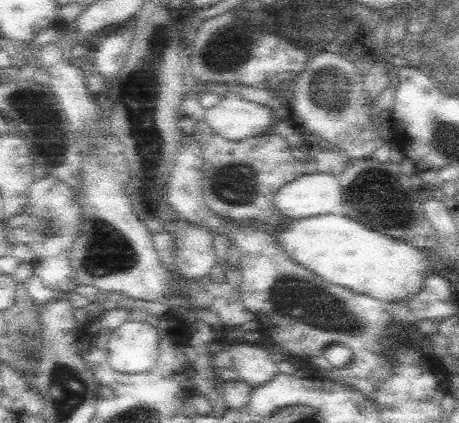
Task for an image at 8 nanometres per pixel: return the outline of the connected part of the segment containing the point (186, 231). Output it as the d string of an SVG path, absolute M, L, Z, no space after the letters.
M187 221L174 222L165 231L173 233L175 251L171 264L188 279L205 278L218 262L215 255L215 233L209 228Z

